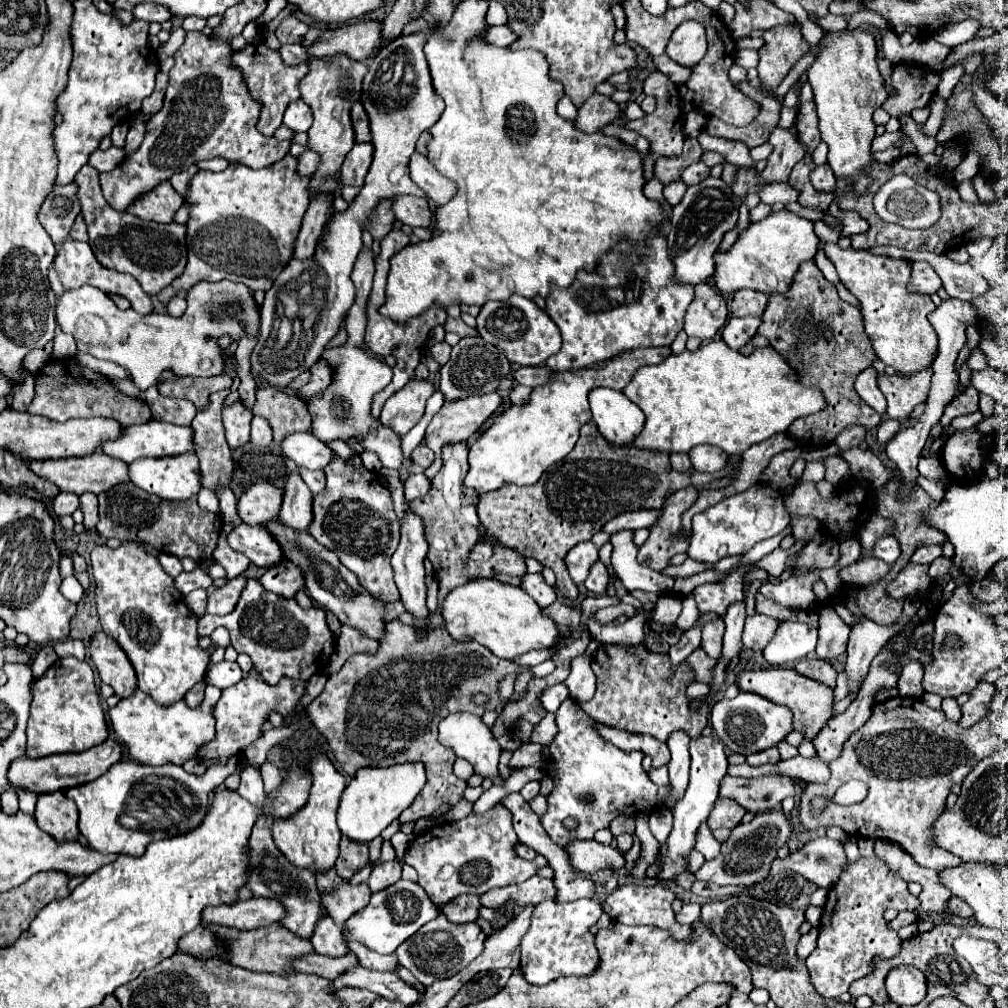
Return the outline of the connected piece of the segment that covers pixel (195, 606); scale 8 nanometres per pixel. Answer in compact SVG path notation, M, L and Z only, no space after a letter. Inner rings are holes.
M198 589L198 591L192 591L186 595L186 603L188 607L192 609L194 615L202 617L206 613L206 605L208 605L208 595L204 589Z

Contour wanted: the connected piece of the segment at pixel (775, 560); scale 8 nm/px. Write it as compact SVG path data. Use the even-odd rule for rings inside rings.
M796 541L789 550L784 551L778 547L773 552L756 562L752 567L746 568L743 572L746 573L750 569L759 568L767 571L769 575L779 577L785 569L785 562L788 557L799 550L802 550L805 545L806 541Z

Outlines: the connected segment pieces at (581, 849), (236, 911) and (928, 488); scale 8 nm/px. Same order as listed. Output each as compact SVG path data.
M576 841L566 847L572 855L572 867L594 875L602 869L622 869L626 865L626 853L618 851L614 845L604 845L598 841Z
M246 899L236 901L232 905L214 905L202 911L202 923L216 923L224 927L236 929L258 929L264 925L272 925L284 917L284 907L274 899Z
M918 477L918 485L934 499L934 501L938 501L938 499L942 499L944 497L944 487L938 483L938 481L930 481L930 479L926 479L926 477Z

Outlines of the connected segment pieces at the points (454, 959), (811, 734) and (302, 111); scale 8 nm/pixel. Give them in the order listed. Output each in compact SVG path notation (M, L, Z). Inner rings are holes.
M440 915L438 919L422 925L412 937L408 937L396 949L396 957L400 965L404 965L422 985L428 987L434 981L448 979L458 971L462 971L472 959L476 959L476 955L480 955L480 951L484 949L484 939L486 935L476 923L458 925L448 921L444 915Z
M764 669L764 671L742 671L740 677L736 679L742 691L752 691L758 695L764 695L766 699L772 699L772 703L786 705L794 713L794 729L804 733L806 741L812 741L826 725L828 721L836 715L832 711L834 707L834 689L808 679L794 669Z
M302 99L292 101L284 113L284 125L294 131L308 131L312 125L312 109Z

